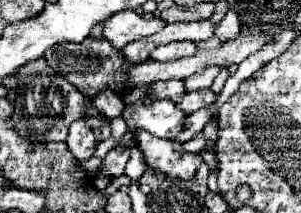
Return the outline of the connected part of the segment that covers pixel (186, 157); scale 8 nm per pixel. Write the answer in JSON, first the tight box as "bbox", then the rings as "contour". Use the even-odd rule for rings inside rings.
{"bbox":[134,128,202,180],"contour":[[[138,128],[134,130],[138,148],[144,152],[146,164],[154,170],[160,170],[168,180],[180,178],[180,180],[194,180],[196,170],[200,168],[202,152],[186,152],[182,148],[182,142],[156,138],[152,134],[146,134],[146,130]]]}

